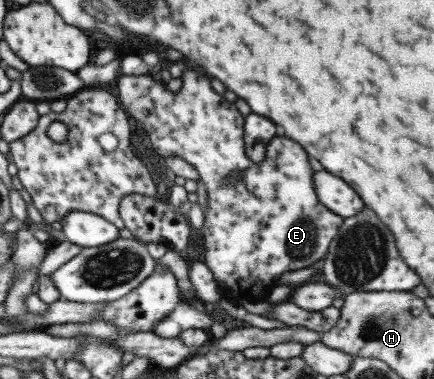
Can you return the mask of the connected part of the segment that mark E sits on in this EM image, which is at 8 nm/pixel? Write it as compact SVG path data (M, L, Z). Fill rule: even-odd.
M191 67L182 72L181 79L182 88L176 93L171 92L156 74L119 74L112 88L127 113L146 132L158 155L163 158L182 157L198 170L199 179L208 189L201 228L205 247L204 263L212 271L216 285L224 289L226 297L232 297L234 303L240 304L246 300L246 296L241 295L242 289L251 289L253 293L268 292L282 273L310 267L324 259L330 241L336 237L344 219L336 213L330 213L330 209L318 201L309 157L296 141L274 136L266 146L264 159L255 163L246 155L243 140L245 117L239 114L236 104L214 91L210 86L211 81L204 74L198 76ZM232 173L240 175L234 184L226 182Z

